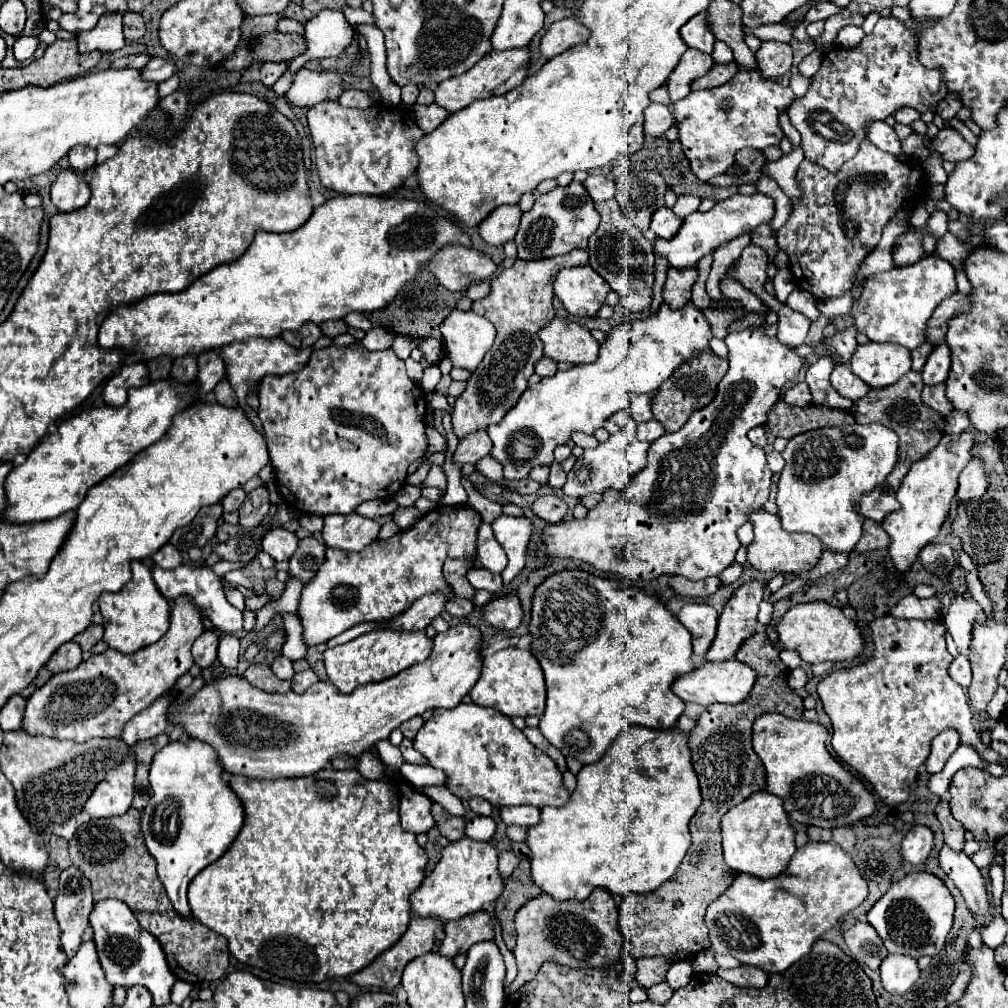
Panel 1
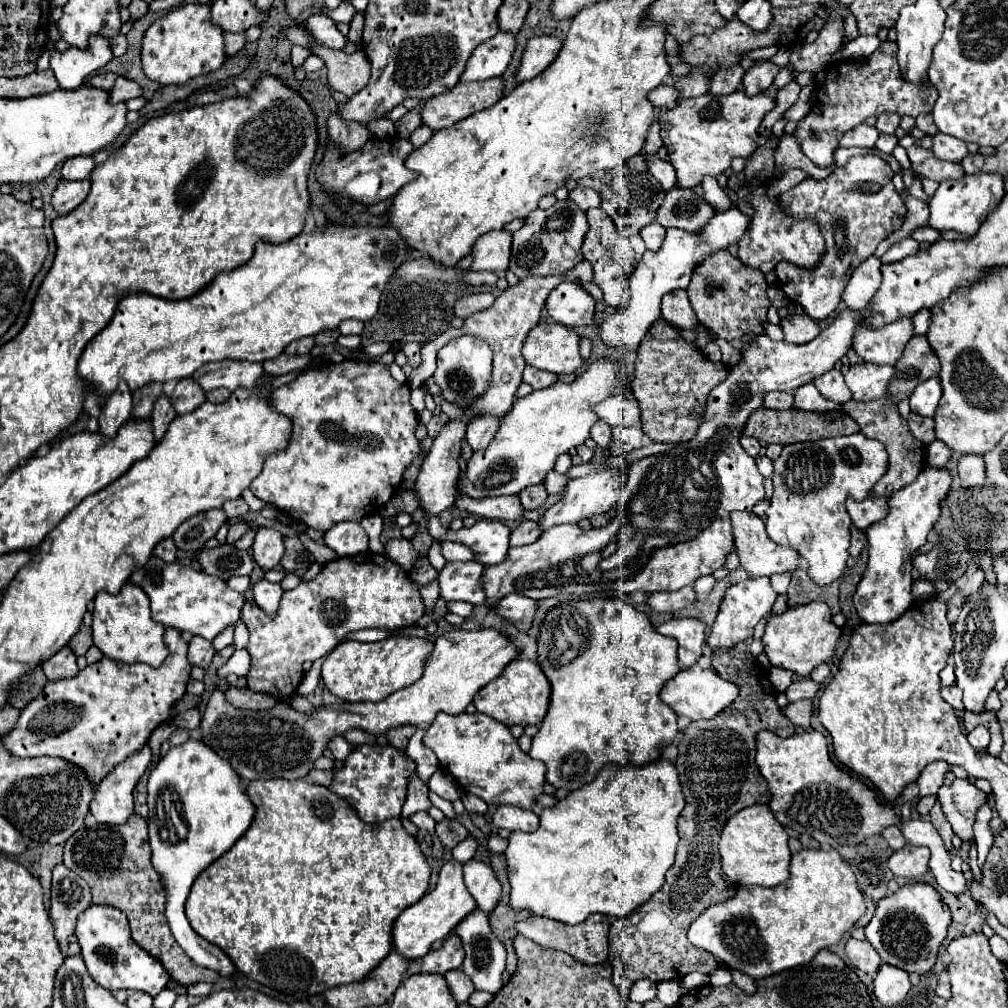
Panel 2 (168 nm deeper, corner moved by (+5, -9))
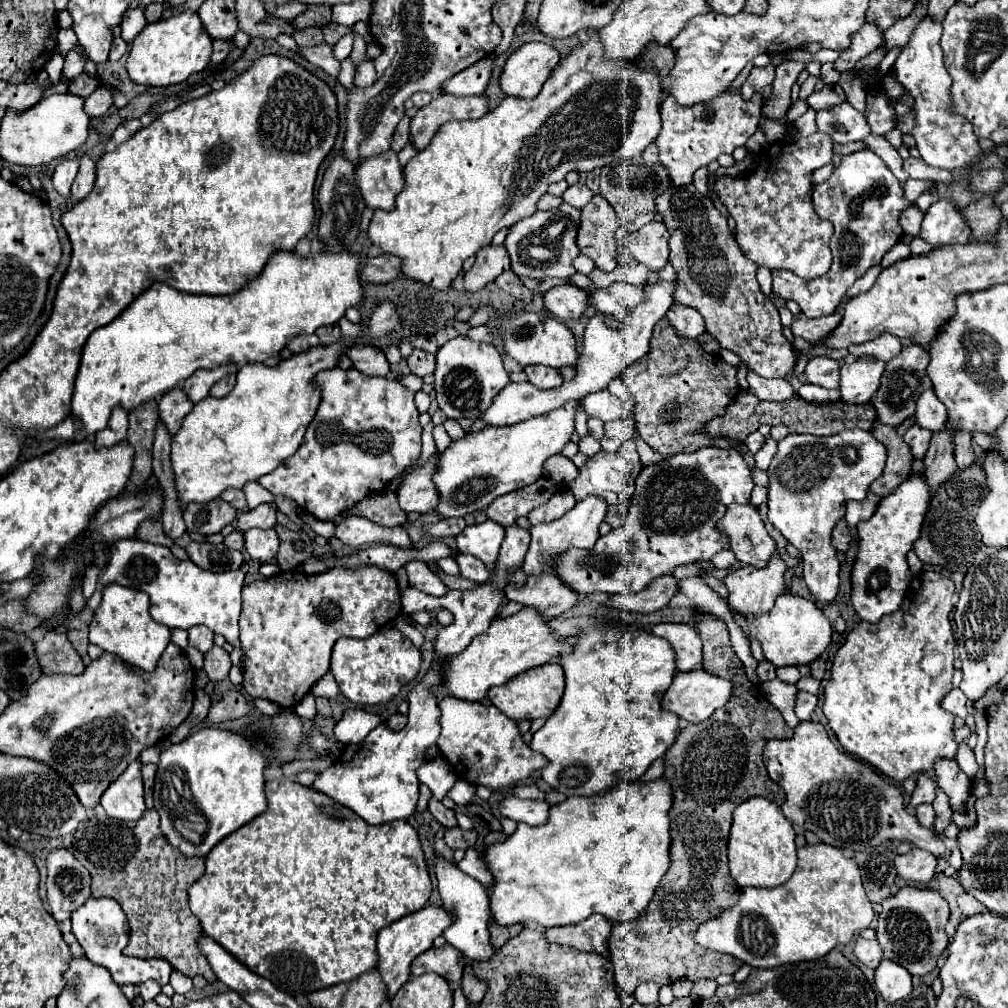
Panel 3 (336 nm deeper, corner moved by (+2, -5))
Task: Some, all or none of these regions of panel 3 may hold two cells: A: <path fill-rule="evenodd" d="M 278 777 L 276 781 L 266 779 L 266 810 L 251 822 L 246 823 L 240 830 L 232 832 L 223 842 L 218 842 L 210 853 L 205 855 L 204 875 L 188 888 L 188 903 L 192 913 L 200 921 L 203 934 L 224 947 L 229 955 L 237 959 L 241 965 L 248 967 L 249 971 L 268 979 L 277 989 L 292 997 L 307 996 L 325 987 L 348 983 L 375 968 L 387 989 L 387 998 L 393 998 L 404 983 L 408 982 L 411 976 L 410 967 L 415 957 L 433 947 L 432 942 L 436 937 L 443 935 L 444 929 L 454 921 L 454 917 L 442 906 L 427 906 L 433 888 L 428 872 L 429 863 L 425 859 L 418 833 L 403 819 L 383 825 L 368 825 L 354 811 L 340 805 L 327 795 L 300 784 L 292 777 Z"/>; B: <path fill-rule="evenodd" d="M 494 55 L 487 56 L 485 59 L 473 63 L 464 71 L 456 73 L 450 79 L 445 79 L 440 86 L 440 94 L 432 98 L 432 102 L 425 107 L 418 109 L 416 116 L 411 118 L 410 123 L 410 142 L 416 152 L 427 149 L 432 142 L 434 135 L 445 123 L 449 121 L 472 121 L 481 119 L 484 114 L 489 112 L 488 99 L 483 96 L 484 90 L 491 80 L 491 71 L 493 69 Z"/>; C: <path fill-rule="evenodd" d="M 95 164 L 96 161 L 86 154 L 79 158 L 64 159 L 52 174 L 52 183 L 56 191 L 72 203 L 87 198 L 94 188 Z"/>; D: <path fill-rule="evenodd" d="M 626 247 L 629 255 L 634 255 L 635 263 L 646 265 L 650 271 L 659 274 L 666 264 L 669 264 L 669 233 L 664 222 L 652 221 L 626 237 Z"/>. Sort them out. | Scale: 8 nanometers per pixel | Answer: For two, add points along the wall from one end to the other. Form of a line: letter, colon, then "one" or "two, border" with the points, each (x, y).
A: two, border (426, 906), (405, 914), (384, 926), (377, 933), (377, 962), (375, 968)
B: two, border (440, 93), (456, 96), (476, 94), (482, 96)
C: two, border (79, 158), (78, 170), (70, 188), (70, 199)
D: one

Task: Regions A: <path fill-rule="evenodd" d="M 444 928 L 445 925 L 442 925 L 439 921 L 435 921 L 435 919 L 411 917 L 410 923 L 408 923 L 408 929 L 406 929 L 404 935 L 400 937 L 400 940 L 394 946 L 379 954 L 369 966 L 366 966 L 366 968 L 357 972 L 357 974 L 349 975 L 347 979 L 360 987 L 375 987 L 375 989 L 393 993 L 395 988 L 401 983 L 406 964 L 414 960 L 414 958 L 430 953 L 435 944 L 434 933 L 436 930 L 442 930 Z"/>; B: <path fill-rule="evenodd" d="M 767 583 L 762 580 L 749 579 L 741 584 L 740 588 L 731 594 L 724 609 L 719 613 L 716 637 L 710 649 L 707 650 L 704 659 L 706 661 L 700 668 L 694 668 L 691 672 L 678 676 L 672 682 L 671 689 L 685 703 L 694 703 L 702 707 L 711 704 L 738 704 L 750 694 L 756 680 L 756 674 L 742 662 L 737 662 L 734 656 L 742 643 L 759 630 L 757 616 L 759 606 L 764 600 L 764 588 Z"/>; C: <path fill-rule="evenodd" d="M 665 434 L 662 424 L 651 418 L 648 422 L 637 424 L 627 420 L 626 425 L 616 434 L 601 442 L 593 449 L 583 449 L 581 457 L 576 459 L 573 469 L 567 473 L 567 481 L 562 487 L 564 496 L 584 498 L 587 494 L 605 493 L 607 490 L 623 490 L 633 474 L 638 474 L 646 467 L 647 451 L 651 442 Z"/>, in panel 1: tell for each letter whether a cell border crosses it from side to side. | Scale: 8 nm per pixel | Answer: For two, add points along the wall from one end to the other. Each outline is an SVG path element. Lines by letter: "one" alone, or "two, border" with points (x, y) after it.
A: one
B: two, border (733, 658), (719, 660), (706, 661)
C: two, border (637, 424), (635, 436), (639, 440), (649, 443)

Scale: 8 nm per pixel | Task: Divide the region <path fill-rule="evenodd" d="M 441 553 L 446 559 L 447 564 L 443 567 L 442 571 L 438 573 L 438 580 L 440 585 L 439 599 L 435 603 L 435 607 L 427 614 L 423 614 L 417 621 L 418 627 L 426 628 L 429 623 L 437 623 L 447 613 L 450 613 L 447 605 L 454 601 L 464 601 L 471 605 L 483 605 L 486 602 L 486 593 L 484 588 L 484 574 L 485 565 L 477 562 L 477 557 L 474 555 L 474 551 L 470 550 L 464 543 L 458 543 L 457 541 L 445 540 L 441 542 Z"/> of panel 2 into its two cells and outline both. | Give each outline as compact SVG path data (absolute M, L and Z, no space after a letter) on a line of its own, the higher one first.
M445 540L441 542L441 553L447 562L452 561L476 561L477 557L474 555L474 551L470 550L464 543L458 543L457 541Z
M476 561L447 562L438 573L439 599L429 613L418 619L418 627L426 628L429 623L437 623L445 618L450 613L447 605L451 602L464 601L473 606L487 603L484 588L485 568L485 565Z

